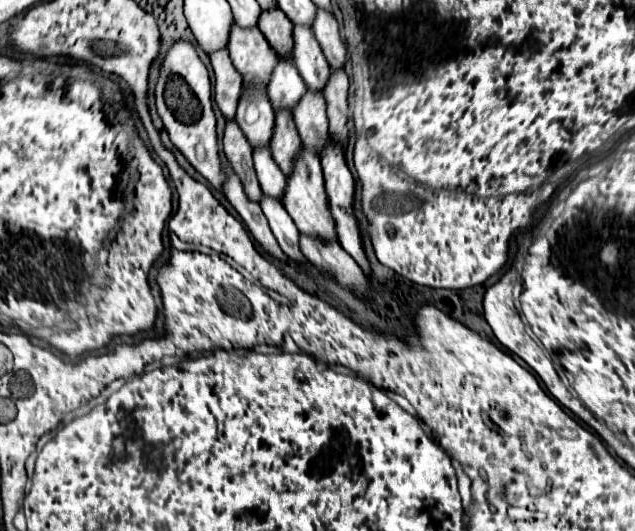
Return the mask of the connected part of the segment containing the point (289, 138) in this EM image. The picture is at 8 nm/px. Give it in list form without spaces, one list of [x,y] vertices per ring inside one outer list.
[[[291,110],[275,112],[275,128],[273,128],[269,148],[273,152],[273,158],[281,166],[281,170],[287,174],[293,164],[293,158],[301,150],[301,138],[299,138]]]

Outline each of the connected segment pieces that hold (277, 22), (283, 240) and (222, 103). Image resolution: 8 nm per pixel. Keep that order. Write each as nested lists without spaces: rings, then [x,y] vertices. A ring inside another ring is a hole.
[[[279,8],[263,10],[259,16],[259,30],[277,52],[291,54],[291,28],[291,20]]]
[[[263,194],[263,198],[261,198],[259,204],[261,204],[263,214],[265,214],[267,220],[269,220],[271,232],[275,234],[281,250],[283,250],[289,258],[293,258],[293,260],[297,260],[297,262],[305,262],[305,256],[303,256],[301,250],[299,250],[299,230],[297,230],[297,226],[293,224],[293,220],[289,218],[289,214],[285,212],[283,204],[281,204],[277,198],[267,196],[267,194]]]
[[[221,48],[217,52],[211,52],[211,66],[215,72],[215,102],[223,116],[227,120],[235,118],[235,108],[237,100],[243,88],[241,74],[237,68],[233,68],[233,62],[229,60],[229,50]]]

